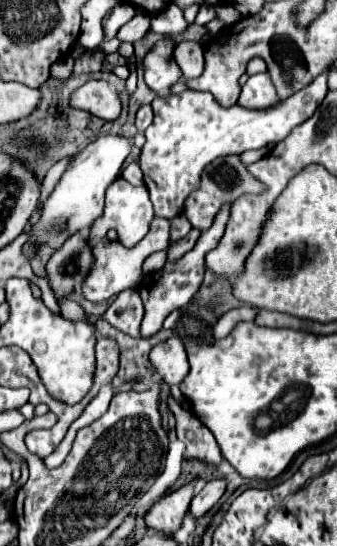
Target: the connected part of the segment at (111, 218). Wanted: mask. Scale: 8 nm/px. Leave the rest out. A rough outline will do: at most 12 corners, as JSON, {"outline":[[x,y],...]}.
{"outline":[[111,183],[91,239],[115,229],[133,247],[145,237],[153,207],[145,185]]}

